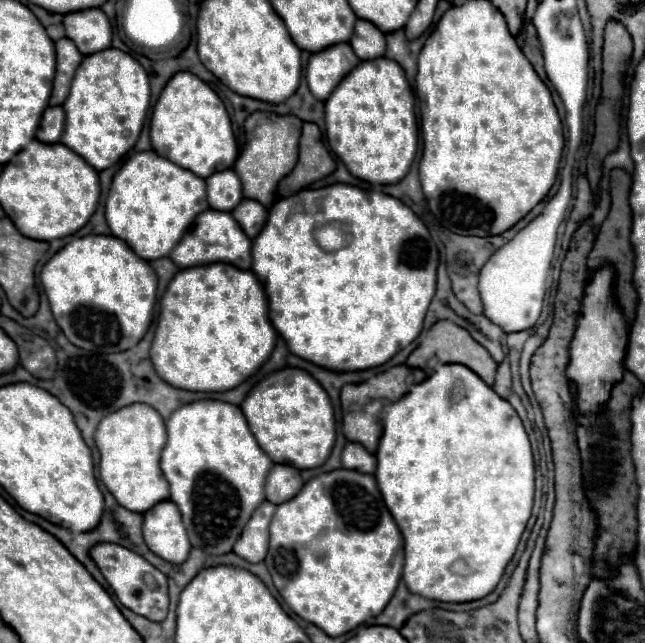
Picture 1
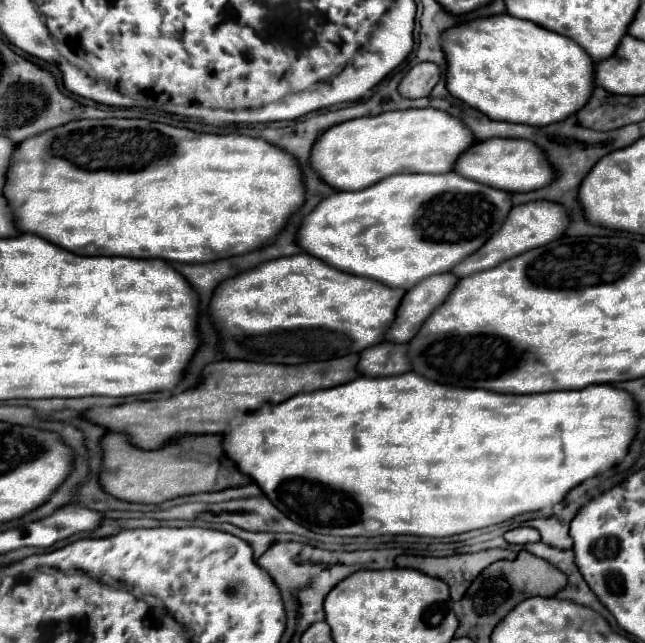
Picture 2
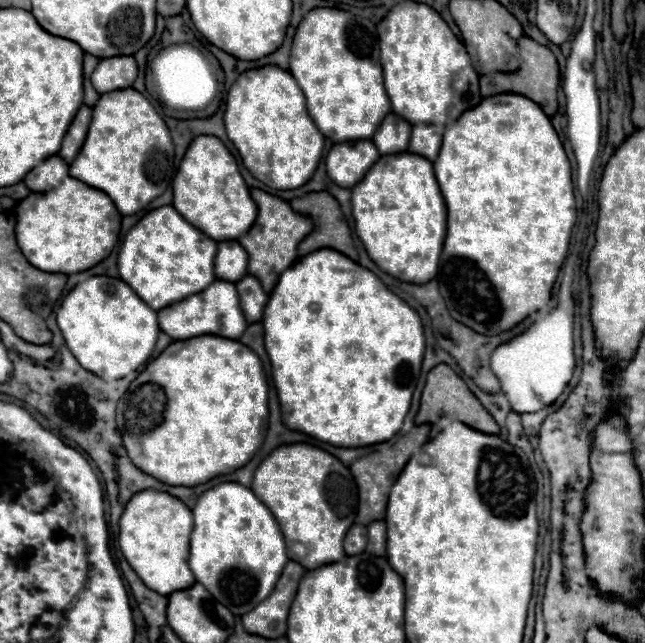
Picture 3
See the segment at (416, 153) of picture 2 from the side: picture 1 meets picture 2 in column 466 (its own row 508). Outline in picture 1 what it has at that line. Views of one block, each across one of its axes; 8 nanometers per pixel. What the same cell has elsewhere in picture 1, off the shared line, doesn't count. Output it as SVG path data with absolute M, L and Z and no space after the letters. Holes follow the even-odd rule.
M130 404L126 408L120 408L118 412L112 412L110 416L104 416L102 424L98 424L94 440L100 450L100 478L104 486L112 492L112 496L118 500L118 504L142 514L146 512L146 508L152 508L154 504L170 498L170 488L160 470L160 452L166 442L166 426L164 418L154 412L154 408L150 408L148 404Z

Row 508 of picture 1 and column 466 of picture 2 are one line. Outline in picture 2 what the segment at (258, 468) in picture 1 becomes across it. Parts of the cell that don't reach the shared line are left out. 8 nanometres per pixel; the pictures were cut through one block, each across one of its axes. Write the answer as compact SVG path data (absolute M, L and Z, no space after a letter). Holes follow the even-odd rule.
M446 172L446 174L394 174L394 176L388 176L388 178L380 180L380 182L376 182L370 188L356 190L356 192L336 192L336 194L324 198L308 216L304 216L304 220L302 220L300 228L298 228L298 234L296 234L296 244L306 254L310 254L310 256L314 256L314 258L318 258L322 262L328 262L328 266L334 266L336 270L378 280L378 282L382 282L382 284L386 284L390 288L408 290L408 286L414 286L416 282L420 282L420 278L428 278L432 274L444 274L452 266L456 266L462 258L476 252L500 228L500 222L504 222L504 218L508 216L508 210L512 210L512 204L508 202L508 192L490 188L486 184L480 184L480 182L474 182L474 180L468 180L468 178L460 178L454 172Z

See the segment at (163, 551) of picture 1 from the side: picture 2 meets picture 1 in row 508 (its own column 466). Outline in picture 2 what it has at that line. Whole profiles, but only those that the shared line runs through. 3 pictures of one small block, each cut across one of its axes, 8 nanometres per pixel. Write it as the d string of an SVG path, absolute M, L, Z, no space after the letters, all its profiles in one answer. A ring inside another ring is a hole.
M490 138L484 142L472 144L468 150L464 150L456 164L454 172L476 182L484 182L486 186L500 188L506 192L524 192L524 190L538 190L540 186L546 186L552 182L552 166L548 166L548 160L544 154L540 154L538 146L534 146L528 140L514 140L514 138Z

